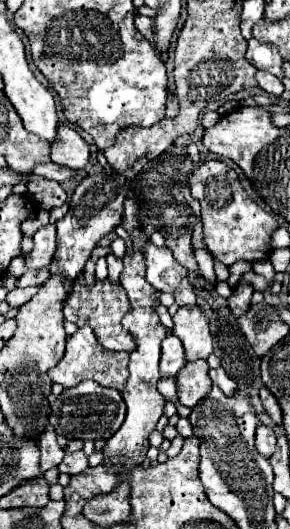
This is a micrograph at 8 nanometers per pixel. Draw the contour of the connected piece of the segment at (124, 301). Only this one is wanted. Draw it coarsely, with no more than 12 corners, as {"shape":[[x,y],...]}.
{"shape":[[82,275],[64,317],[88,325],[104,349],[130,353],[136,343],[120,323],[130,301],[108,279],[92,289]]}

